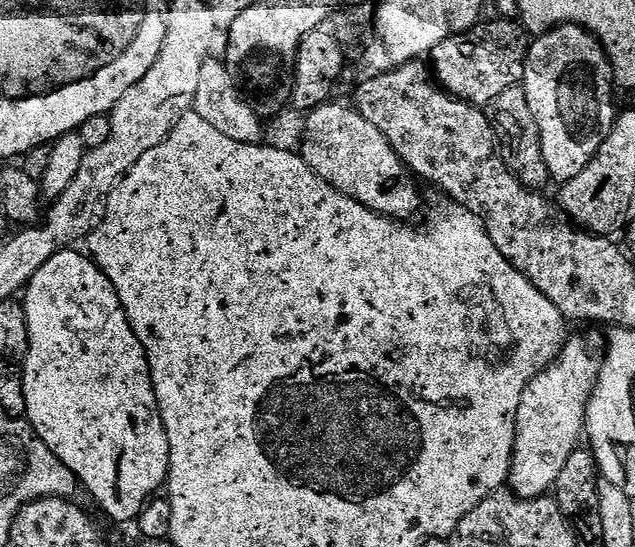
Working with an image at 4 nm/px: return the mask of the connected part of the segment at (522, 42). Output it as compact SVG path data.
M501 18L493 19L479 22L469 32L461 32L440 42L440 46L436 46L432 53L433 79L451 96L455 96L458 100L466 100L469 104L488 105L492 102L492 98L504 94L504 90L519 87L526 69L526 55L532 43L531 37L521 23Z

